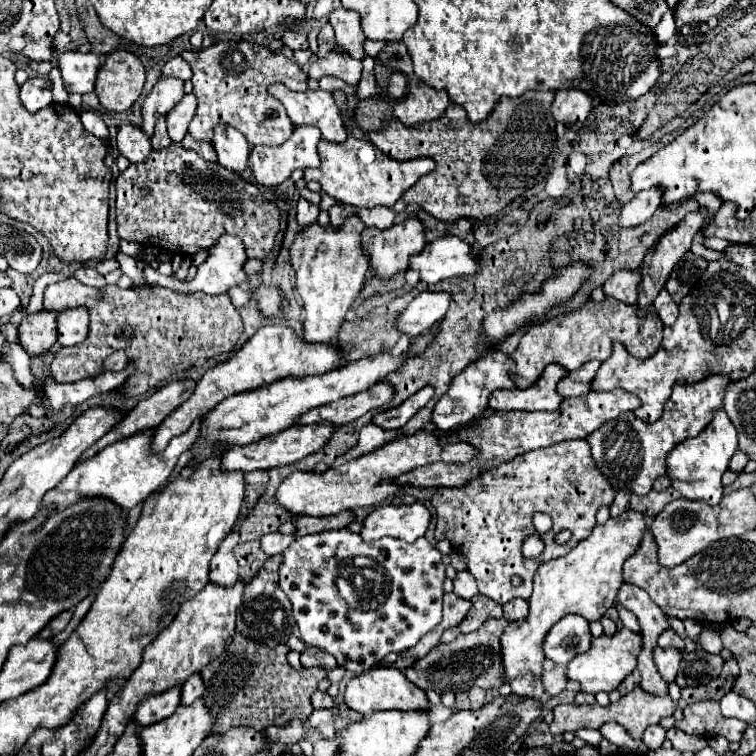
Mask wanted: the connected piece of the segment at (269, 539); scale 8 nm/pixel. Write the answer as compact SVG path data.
M273 532L273 534L267 534L261 538L261 548L269 554L269 556L275 556L275 554L281 554L285 548L289 548L289 544L295 540L293 534L281 534L281 532Z

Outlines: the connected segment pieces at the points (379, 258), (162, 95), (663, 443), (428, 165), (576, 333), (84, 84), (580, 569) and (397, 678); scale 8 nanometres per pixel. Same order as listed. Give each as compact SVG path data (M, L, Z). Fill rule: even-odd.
M407 218L387 230L365 228L361 236L363 250L371 258L371 268L381 280L391 280L397 272L405 272L409 256L419 254L425 242L425 226L419 218Z
M161 76L157 80L157 84L153 86L151 94L145 98L145 104L143 104L143 126L141 128L147 132L147 136L153 134L157 116L173 110L183 96L185 96L183 80L169 78L169 76Z
M709 376L697 384L677 384L669 402L665 404L661 420L649 424L641 422L633 412L617 416L613 422L601 426L589 434L587 442L591 444L595 466L609 478L615 490L627 488L635 494L647 494L661 474L667 472L667 454L683 440L697 436L711 420L713 412L723 408L723 396L729 378Z
M347 138L347 142L319 142L319 156L321 166L313 170L305 170L305 180L317 180L321 188L335 198L337 202L343 202L353 208L375 208L375 206L387 206L393 208L395 202L427 172L435 168L435 162L431 158L413 158L407 162L397 162L389 156L385 156L381 150L373 148L369 142Z
M587 298L587 302L571 314L559 314L549 322L525 330L517 350L511 356L511 360L515 362L513 382L517 388L531 386L541 376L543 368L551 362L561 364L567 370L577 370L593 358L603 362L611 356L613 342L621 342L627 352L637 358L649 358L661 344L661 330L663 322L659 320L659 316L647 314L645 318L639 318L635 306L621 304L613 298L605 298L603 302Z
M63 52L59 56L59 70L67 92L93 92L99 68L101 58L95 52Z
M625 510L621 516L609 518L605 524L597 524L589 538L581 540L569 554L543 562L537 568L533 594L529 598L529 616L519 622L509 622L501 636L507 682L527 670L541 674L541 662L545 660L541 644L549 626L553 626L559 618L567 614L581 614L587 620L599 620L605 610L615 604L617 590L623 584L623 562L637 552L645 530L649 530L645 514Z
M393 666L371 668L363 674L353 676L345 688L345 704L363 716L369 716L377 710L429 710L425 692L421 688L413 686L405 678L405 674Z

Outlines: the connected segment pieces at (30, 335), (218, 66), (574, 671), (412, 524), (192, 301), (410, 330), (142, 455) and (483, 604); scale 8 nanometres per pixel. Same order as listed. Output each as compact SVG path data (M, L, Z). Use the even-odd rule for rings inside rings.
M45 310L29 314L19 324L19 344L27 354L39 354L49 350L57 342L57 314L45 314Z
M217 42L197 52L183 50L181 56L193 68L193 92L199 98L195 118L189 124L191 136L197 140L211 140L211 130L217 124L229 124L241 130L251 146L279 146L291 136L293 124L281 102L277 102L267 88L269 84L281 82L291 90L307 90L308 76L281 52L273 52L255 42Z
M619 628L613 636L599 636L599 638L593 638L593 644L589 648L589 652L585 654L577 654L573 658L573 662L569 662L567 666L567 676L575 682L579 682L581 690L583 692L591 692L591 694L597 694L597 692L611 692L615 690L623 678L627 674L631 674L637 666L637 654L641 650L643 642L641 642L641 634L635 634L627 628Z
M385 504L375 508L363 522L361 536L369 540L379 540L385 536L401 538L407 542L415 542L429 528L431 514L429 510L415 504Z
M69 276L63 282L57 284L49 284L45 288L43 294L43 308L45 310L67 310L71 306L89 306L91 308L91 332L89 332L89 340L77 344L77 346L69 346L69 348L59 348L59 352L55 354L55 360L51 362L51 378L55 382L77 382L89 376L95 376L97 370L103 368L103 360L115 352L115 350L125 350L129 360L135 360L137 372L125 380L125 394L127 396L137 396L147 392L149 388L157 386L159 382L163 382L165 378L171 376L171 370L189 370L193 368L199 360L207 360L207 358L215 358L221 354L229 354L235 350L235 344L243 332L243 324L239 318L239 312L235 310L235 306L231 304L227 294L221 296L207 296L207 294L177 294L171 292L167 288L161 286L141 286L141 288L127 288L121 290L119 286L105 286L101 292L105 294L103 300L97 300L97 288L85 286L81 282L77 282L73 276Z
M421 292L401 312L397 318L397 328L407 336L423 334L445 316L449 302L451 298L445 292Z
M197 418L195 424L185 434L171 438L169 446L163 452L157 452L157 454L153 454L153 448L151 448L155 430L145 430L145 434L137 434L137 436L133 434L133 438L123 438L121 442L107 446L105 450L101 450L95 456L77 464L67 474L67 478L57 484L57 488L49 490L49 494L45 494L43 506L55 504L57 510L63 510L69 504L77 502L79 496L105 496L105 498L117 502L123 510L135 508L137 504L141 504L153 490L157 490L169 478L179 456L185 450L189 450L193 446L193 442L197 440L197 426L201 426L201 418Z
M477 594L477 596L471 598L471 604L473 604L473 606L471 606L469 614L467 614L465 620L459 624L459 628L461 628L463 634L477 630L477 628L479 628L485 620L489 620L489 618L501 618L501 616L503 616L501 606L497 606L497 604L495 604L491 598L487 598L487 596Z

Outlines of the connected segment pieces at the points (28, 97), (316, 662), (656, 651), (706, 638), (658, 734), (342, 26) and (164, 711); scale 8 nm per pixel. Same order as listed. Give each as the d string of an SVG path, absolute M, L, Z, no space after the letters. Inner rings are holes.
M29 78L21 86L21 102L29 112L37 112L51 104L51 86L49 80Z
M307 646L301 652L301 664L303 666L337 666L335 658L329 652L313 648L313 646Z
M653 648L653 662L659 670L659 674L665 678L665 682L673 682L679 670L681 652L677 648Z
M703 630L701 632L701 646L703 650L707 652L713 652L713 654L719 654L723 650L723 644L721 644L721 638L709 630Z
M659 724L649 726L649 728L645 730L645 734L643 734L643 742L645 742L645 746L651 748L651 750L657 750L657 748L663 744L663 740L665 740L665 728L659 726Z
M341 6L329 14L329 24L335 30L337 46L345 48L345 52L349 52L355 58L361 58L361 44L365 40L361 30L361 16L355 10L345 10Z
M173 686L173 690L165 690L165 694L151 694L149 698L145 698L145 702L141 702L141 706L137 706L135 712L137 724L149 726L161 722L163 718L173 714L179 702L181 702L181 686Z

